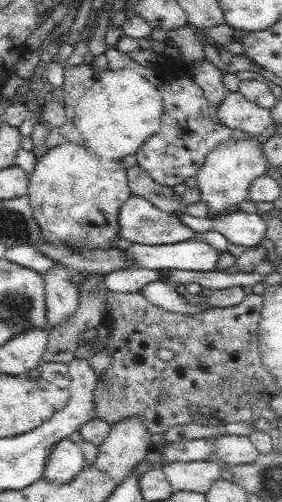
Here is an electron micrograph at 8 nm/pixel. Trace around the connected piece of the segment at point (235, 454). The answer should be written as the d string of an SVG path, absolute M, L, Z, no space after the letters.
M228 434L224 436L216 436L213 439L212 452L216 454L216 458L231 465L243 465L254 462L258 458L259 452L252 443L250 438L246 436L234 436Z

